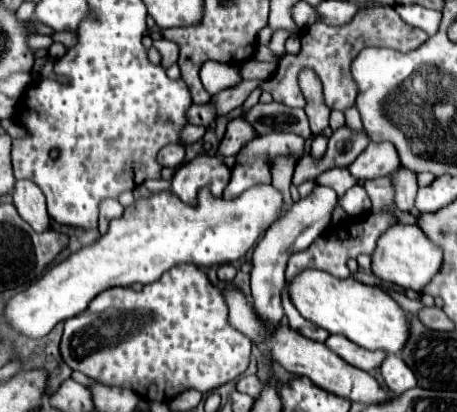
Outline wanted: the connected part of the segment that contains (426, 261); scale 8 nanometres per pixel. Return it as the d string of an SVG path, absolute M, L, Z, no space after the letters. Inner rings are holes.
M395 223L377 239L377 249L371 255L371 271L385 281L393 281L405 289L421 293L421 289L441 269L441 259L441 249L437 249L437 245L431 243L417 225Z

